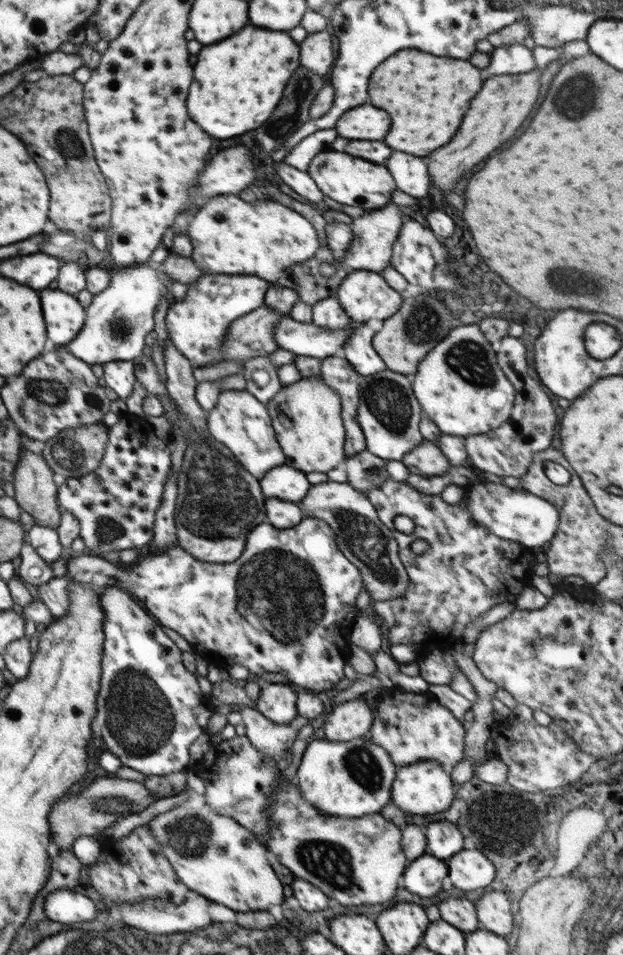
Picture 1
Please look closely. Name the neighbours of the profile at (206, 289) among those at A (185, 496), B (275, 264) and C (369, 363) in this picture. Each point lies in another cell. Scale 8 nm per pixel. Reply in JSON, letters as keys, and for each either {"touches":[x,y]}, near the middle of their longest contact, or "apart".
{"A":{"touches":[178,349]},"B":{"touches":[238,274]},"C":"apart"}

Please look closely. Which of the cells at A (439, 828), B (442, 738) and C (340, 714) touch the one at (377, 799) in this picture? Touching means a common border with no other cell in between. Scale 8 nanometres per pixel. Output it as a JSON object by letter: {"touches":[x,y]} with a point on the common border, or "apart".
{"A":"apart","B":{"touches":[383,749]},"C":{"touches":[343,740]}}

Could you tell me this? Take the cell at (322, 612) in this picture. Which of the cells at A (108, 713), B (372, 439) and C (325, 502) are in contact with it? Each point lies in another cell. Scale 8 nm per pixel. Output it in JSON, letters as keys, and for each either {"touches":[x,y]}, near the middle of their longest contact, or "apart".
{"A":{"touches":[121,590]},"B":"apart","C":{"touches":[338,547]}}

